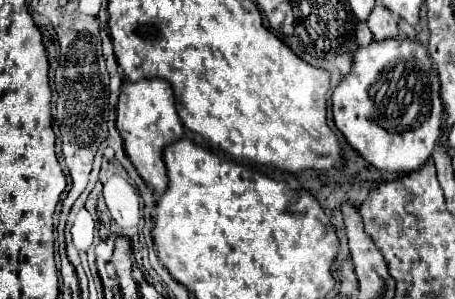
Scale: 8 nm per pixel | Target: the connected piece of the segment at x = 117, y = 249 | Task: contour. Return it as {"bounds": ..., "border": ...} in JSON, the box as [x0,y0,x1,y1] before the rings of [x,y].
{"bounds":[112,237,134,281],"border":[[[124,237],[116,239],[114,245],[114,257],[112,263],[118,273],[118,281],[134,281],[132,279],[132,267],[134,267],[134,253],[130,249],[130,243]]]}

